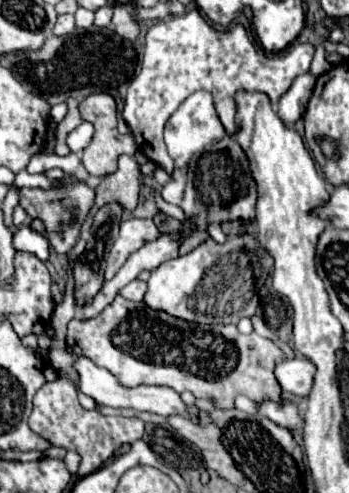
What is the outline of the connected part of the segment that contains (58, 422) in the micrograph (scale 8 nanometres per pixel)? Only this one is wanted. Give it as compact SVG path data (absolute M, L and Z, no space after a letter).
M57 377L51 383L45 383L35 399L33 399L33 413L29 417L29 427L47 439L53 447L63 447L69 451L75 451L81 455L79 463L79 477L85 477L93 471L97 471L115 449L119 449L123 443L133 443L143 437L145 423L141 419L129 419L129 417L109 417L101 415L99 411L87 411L77 401L77 389L71 379Z

